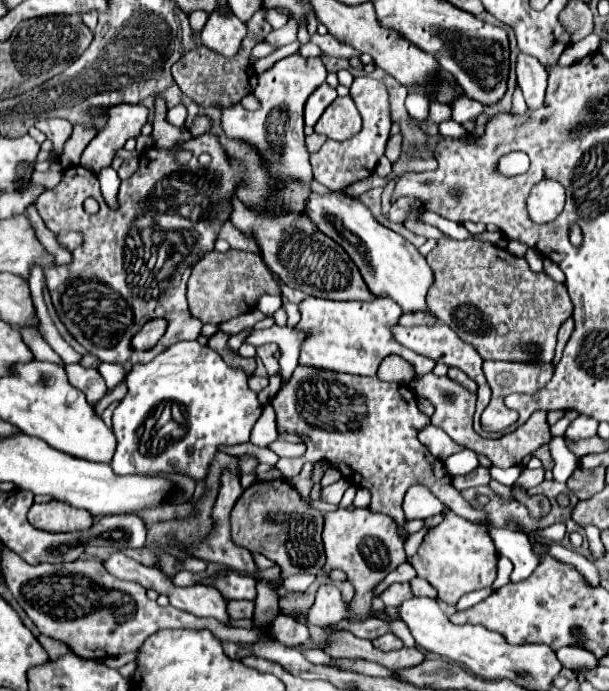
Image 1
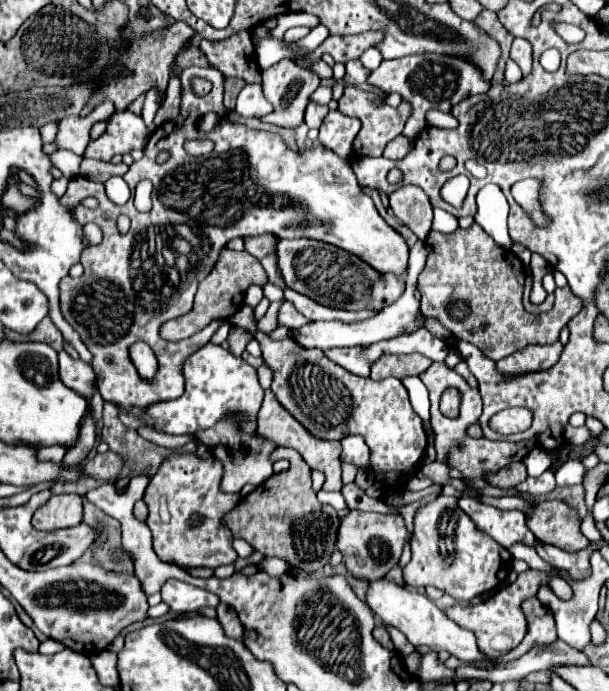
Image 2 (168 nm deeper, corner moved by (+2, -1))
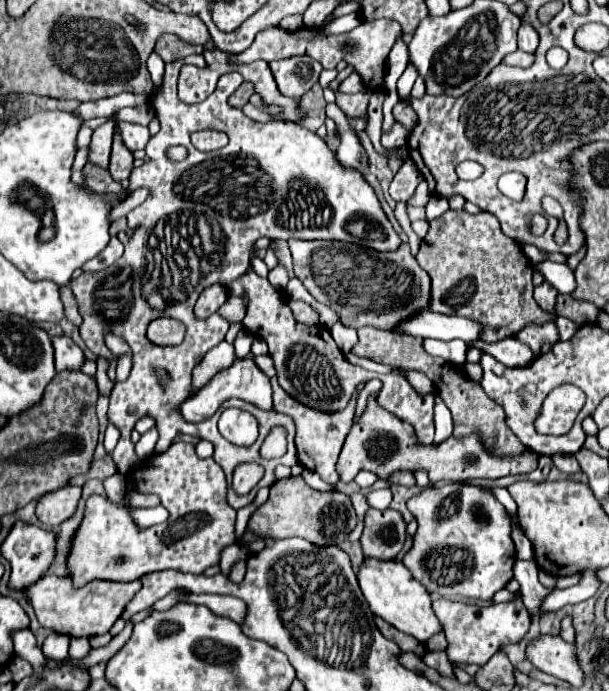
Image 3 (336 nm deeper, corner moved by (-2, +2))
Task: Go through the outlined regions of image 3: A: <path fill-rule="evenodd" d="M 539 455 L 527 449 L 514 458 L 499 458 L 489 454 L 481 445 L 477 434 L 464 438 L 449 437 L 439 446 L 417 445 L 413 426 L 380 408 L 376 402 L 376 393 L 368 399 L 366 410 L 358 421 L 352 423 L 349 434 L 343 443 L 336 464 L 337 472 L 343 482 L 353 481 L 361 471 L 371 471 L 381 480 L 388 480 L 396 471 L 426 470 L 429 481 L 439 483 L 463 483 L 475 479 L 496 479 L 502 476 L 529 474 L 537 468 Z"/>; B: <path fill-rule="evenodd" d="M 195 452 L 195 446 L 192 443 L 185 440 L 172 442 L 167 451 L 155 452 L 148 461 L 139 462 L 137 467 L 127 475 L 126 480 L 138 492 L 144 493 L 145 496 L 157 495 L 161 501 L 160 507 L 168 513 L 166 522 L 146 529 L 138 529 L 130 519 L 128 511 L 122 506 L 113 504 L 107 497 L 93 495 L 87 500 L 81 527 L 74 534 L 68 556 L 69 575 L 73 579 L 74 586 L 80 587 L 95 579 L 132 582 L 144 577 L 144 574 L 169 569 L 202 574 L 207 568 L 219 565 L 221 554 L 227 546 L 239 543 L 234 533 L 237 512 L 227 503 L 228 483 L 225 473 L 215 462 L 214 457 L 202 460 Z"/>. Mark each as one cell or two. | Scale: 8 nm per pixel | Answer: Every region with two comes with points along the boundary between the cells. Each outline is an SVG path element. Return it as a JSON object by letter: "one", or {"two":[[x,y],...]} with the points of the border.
{"A":"one","B":"one"}

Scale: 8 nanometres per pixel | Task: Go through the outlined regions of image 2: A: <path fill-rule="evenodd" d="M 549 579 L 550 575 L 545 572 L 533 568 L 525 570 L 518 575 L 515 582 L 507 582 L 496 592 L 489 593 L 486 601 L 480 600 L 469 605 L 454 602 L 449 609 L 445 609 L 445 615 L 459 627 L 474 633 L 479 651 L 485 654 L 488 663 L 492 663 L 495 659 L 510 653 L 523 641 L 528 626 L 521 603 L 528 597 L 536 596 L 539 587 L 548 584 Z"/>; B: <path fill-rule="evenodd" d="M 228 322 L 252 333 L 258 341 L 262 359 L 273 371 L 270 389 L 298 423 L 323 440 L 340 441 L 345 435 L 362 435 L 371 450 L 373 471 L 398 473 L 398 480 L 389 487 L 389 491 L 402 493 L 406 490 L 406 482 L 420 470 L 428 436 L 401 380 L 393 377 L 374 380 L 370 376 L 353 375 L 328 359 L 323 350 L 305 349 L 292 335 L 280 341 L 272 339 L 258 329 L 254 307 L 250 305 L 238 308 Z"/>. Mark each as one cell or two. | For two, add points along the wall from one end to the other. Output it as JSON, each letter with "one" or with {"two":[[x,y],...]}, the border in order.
{"A":"one","B":"one"}

